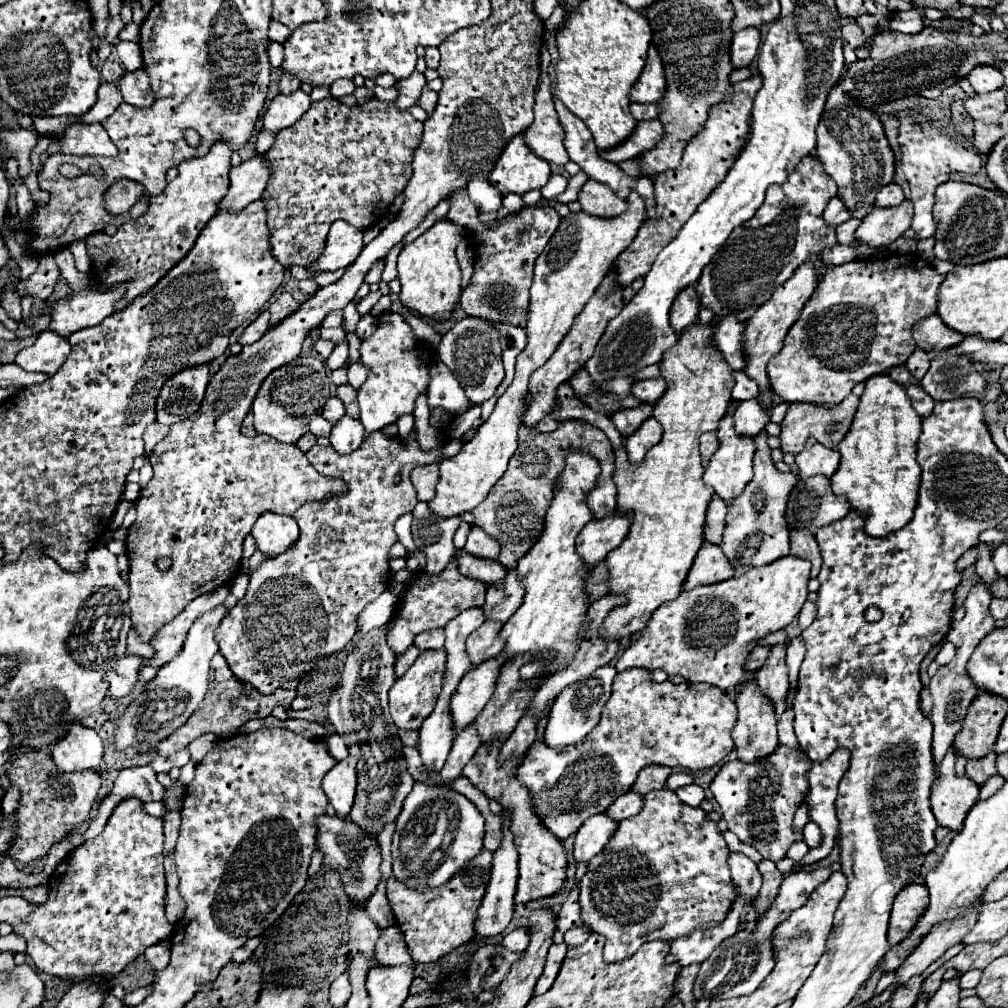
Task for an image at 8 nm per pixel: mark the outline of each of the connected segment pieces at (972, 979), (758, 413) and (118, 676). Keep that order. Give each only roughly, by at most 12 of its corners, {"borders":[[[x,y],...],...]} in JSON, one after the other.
{"borders":[[[967,971],[961,975],[961,989],[977,987],[981,971]],[[743,401],[735,411],[741,435],[757,435],[769,423],[759,401]],[[125,655],[109,671],[109,693],[125,697],[137,683],[143,663],[139,655]]]}

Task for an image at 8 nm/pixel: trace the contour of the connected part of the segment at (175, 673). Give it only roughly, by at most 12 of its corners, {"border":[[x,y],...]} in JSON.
{"border":[[225,605],[201,615],[183,651],[163,665],[155,687],[187,697],[185,723],[203,701],[209,663],[219,651],[215,629]]}

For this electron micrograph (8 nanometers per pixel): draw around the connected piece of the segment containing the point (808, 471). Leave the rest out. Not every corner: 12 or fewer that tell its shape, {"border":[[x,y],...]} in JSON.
{"border":[[809,437],[795,457],[801,479],[817,473],[831,477],[839,451]]}

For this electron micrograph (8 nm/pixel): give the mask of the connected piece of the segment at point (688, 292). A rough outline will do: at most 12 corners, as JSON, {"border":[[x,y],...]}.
{"border":[[685,287],[671,305],[671,327],[681,333],[699,315],[699,295]]}

